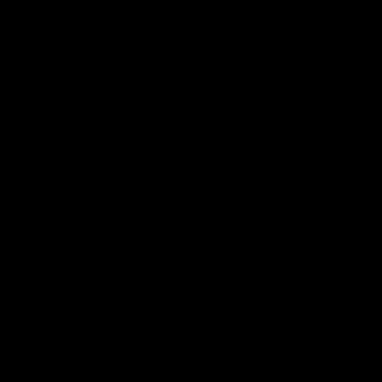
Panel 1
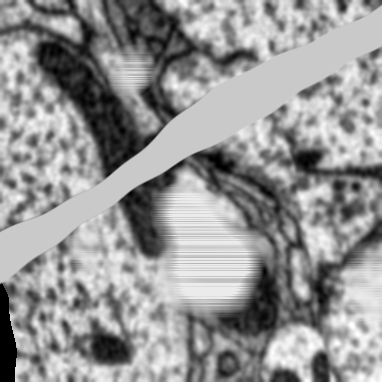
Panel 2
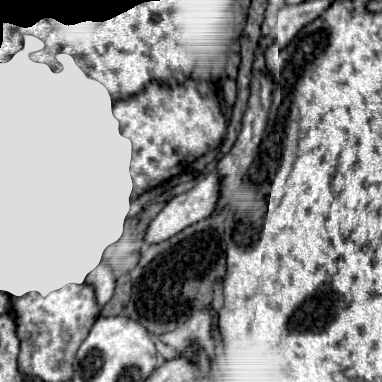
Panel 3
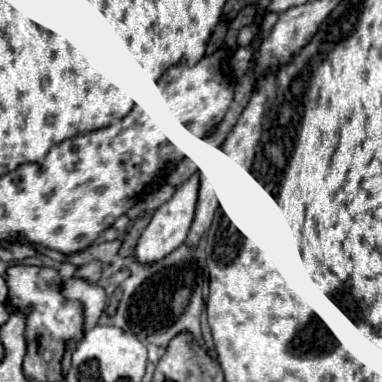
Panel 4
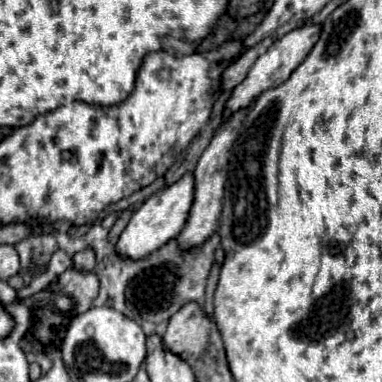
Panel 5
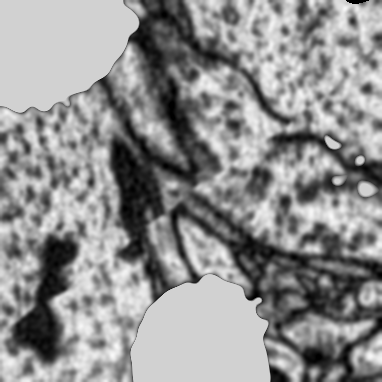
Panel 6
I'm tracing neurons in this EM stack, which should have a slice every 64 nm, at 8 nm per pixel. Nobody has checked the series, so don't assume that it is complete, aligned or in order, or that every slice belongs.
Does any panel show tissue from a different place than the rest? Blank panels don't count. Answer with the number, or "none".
none

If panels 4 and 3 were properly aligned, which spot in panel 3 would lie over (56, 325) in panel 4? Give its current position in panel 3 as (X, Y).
(59, 316)

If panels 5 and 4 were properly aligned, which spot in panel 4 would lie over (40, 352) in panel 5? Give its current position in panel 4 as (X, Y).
(42, 377)

